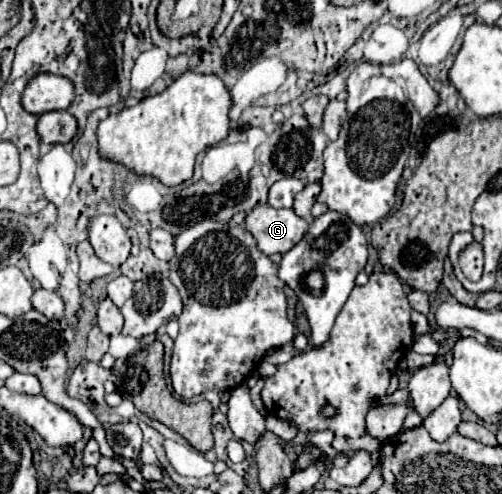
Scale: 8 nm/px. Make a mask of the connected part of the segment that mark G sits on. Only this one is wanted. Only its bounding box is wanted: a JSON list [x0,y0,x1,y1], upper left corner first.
[245,204,307,256]

